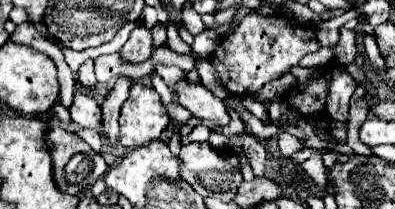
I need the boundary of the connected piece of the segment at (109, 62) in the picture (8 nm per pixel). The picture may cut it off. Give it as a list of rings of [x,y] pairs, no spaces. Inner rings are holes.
[[[110,54],[110,56],[100,56],[94,60],[94,66],[96,66],[96,78],[98,82],[108,82],[110,78],[118,78],[118,76],[128,76],[132,80],[138,80],[138,78],[144,78],[148,76],[152,70],[154,70],[154,64],[156,60],[148,60],[144,64],[128,64],[124,60],[120,60],[120,54]]]

